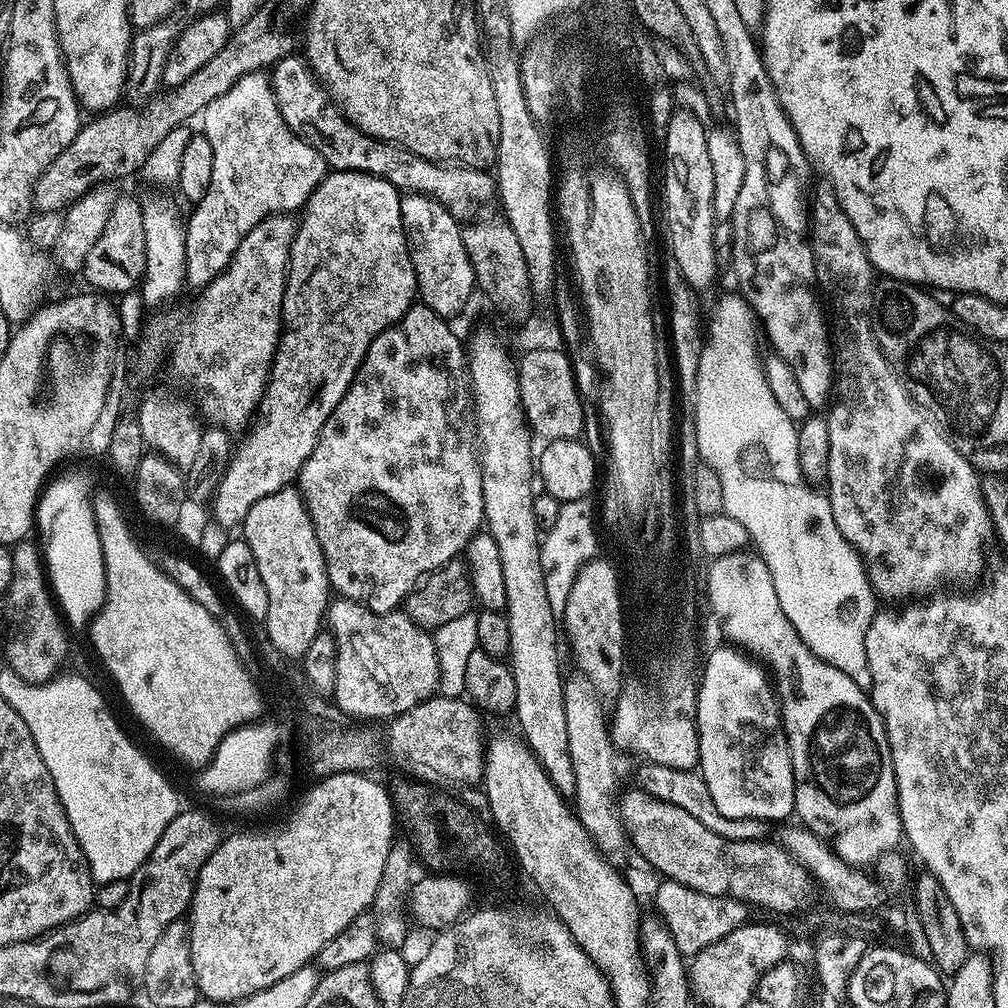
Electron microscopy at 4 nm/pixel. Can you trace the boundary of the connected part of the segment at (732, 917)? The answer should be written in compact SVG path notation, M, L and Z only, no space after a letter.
M665 879L656 888L655 911L659 913L673 935L674 944L684 958L697 956L706 946L726 938L734 930L749 923L749 905L729 896L711 896L694 890L678 880Z

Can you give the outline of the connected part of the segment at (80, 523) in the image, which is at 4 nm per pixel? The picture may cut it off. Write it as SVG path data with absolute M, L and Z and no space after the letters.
M70 466L59 472L43 488L37 500L34 522L46 538L42 543L46 576L59 609L71 628L84 629L99 612L105 600L104 556L97 534L91 498L98 474L84 466Z

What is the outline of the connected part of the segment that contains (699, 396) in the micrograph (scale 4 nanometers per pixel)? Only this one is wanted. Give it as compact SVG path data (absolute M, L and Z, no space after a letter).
M728 294L728 304L724 304L724 308L714 308L711 313L712 325L709 326L708 324L706 328L706 339L703 341L701 358L698 363L694 401L699 459L717 472L718 479L722 482L722 502L724 503L722 512L746 528L751 547L764 559L766 566L769 567L770 576L774 578L774 589L775 593L778 594L778 603L782 606L782 614L786 614L786 618L790 622L790 626L794 626L798 638L802 638L805 646L820 660L825 660L830 666L842 670L842 674L846 674L846 678L853 680L860 688L868 690L872 687L872 679L870 678L870 666L866 662L866 642L864 639L866 638L866 630L870 630L870 622L876 617L878 611L878 605L876 605L878 596L872 583L868 580L868 570L864 566L864 557L842 534L842 530L838 530L838 522L834 520L834 510L830 506L827 495L821 489L820 492L816 489L819 487L809 477L805 476L802 466L798 462L797 425L783 412L782 406L778 406L778 402L774 402L774 394L770 394L770 386L766 386L761 355L752 356L752 353L758 350L758 343L756 343L755 338L758 328L756 324L748 324L748 316L753 313L753 310L751 308L744 312L744 307L747 305L747 300L742 304L736 304L736 294Z

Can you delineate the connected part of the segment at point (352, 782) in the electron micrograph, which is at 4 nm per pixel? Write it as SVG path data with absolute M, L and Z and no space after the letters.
M343 772L337 776L323 777L316 785L305 794L300 800L300 805L289 814L285 820L280 820L277 824L272 824L269 828L252 828L249 832L236 832L233 836L225 835L221 839L219 846L214 850L214 854L210 854L210 858L206 858L206 866L202 866L202 870L196 879L196 888L192 892L192 903L190 905L190 958L194 966L194 974L196 975L196 985L200 987L200 995L203 999L213 1000L218 1003L230 1003L232 1001L244 1000L248 996L256 995L259 991L264 991L270 986L274 986L276 982L280 982L287 975L294 974L300 967L311 965L317 959L322 950L322 946L326 946L326 942L330 942L330 938L338 938L338 934L342 934L342 930L346 930L346 926L350 926L350 922L354 922L354 918L358 918L358 914L369 911L372 907L372 899L374 893L378 890L378 881L382 879L382 866L386 863L386 854L390 854L390 846L394 839L392 833L392 820L394 824L394 809L392 807L392 798L387 787L383 788L376 780L371 780L370 775L364 772Z

